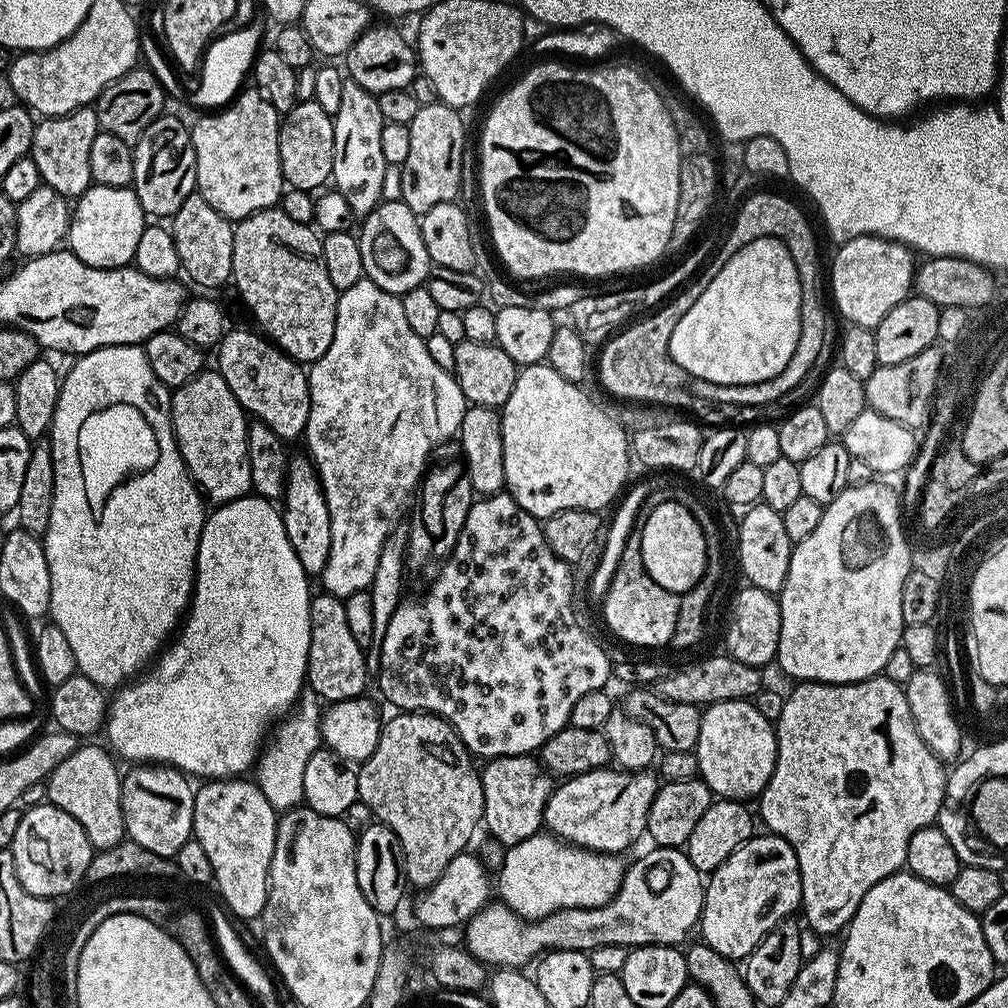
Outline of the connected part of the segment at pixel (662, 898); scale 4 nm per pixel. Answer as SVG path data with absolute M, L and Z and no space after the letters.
M653 847L642 858L625 869L623 882L613 896L611 902L596 908L564 907L538 921L529 921L519 917L509 906L503 902L490 902L476 915L472 916L465 925L466 941L464 946L476 960L494 968L525 967L532 958L539 957L545 951L558 949L574 950L575 952L593 953L599 948L623 947L633 948L642 945L670 944L683 945L688 934L693 932L699 923L701 913L704 911L704 890L706 882L701 873L692 862L687 853L678 848Z

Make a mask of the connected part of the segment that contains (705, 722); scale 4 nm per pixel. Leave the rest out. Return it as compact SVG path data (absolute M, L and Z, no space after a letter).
M727 700L726 702L710 704L700 713L700 733L698 734L698 742L694 751L698 758L698 766L700 767L699 779L703 780L705 786L712 791L713 797L748 802L751 801L751 796L752 799L759 797L760 792L766 786L766 782L770 782L770 778L774 774L774 766L776 765L776 729L773 721L762 718L762 714L758 714L755 703L746 700Z

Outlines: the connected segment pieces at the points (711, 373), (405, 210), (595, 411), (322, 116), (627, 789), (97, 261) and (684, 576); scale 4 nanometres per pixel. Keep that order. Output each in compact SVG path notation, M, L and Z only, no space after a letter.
M775 235L758 236L754 242L742 246L738 250L738 254L729 258L726 266L722 266L722 270L718 270L718 274L714 274L714 282L710 282L710 286L706 286L706 290L702 290L702 298L698 298L698 302L694 302L694 306L690 306L690 310L686 310L686 314L682 314L682 318L678 318L678 326L674 326L674 334L670 334L672 361L680 368L681 373L687 374L689 372L689 377L706 382L750 384L772 380L787 365L798 343L799 307L801 304L802 286L798 278L798 266L794 266L794 258L790 258L790 250L786 250L784 241L776 239Z
M384 200L370 215L363 217L359 228L362 266L367 279L373 280L391 296L399 297L405 292L421 287L427 281L430 261L426 242L422 242L420 221L417 213L412 212L403 200Z
M547 362L521 367L516 385L500 412L504 482L507 491L531 516L543 522L562 510L585 508L600 512L625 491L630 460L630 436L612 416L607 416L579 384L571 384Z
M315 98L297 102L283 117L280 126L278 154L280 155L284 183L289 189L297 188L312 194L323 189L331 181L332 167L334 166L332 118L333 116L322 110L322 106Z
M615 766L567 777L553 787L546 802L543 827L557 840L590 852L624 854L648 831L650 806L661 781L652 770L629 772Z
M93 183L92 187L86 189L75 201L66 244L67 247L72 247L69 248L71 255L79 258L81 264L97 270L120 270L135 261L138 238L142 238L145 227L146 214L131 187L115 188L114 186Z
M659 501L647 509L646 526L642 526L642 562L646 574L666 590L688 592L707 570L707 546L702 526L685 504Z

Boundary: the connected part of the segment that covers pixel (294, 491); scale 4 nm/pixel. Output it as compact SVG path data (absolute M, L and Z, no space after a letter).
M293 455L288 462L288 477L284 483L282 515L290 546L298 554L304 571L309 574L323 573L326 558L330 554L330 510L326 506L324 491L320 485L320 475L307 455Z

